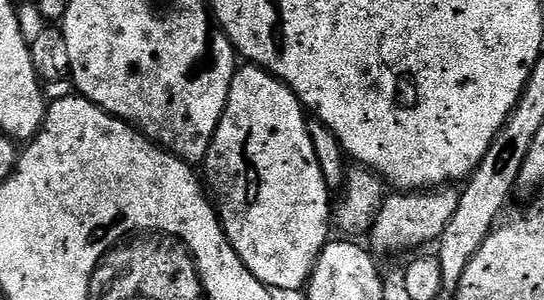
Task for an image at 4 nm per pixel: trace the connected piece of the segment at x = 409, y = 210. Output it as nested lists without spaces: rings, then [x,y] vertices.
[[[449,184],[444,188],[434,189],[432,192],[393,192],[386,197],[377,210],[376,216],[373,218],[373,225],[367,235],[367,246],[374,255],[381,254],[397,254],[400,250],[407,250],[415,246],[417,248],[425,248],[430,244],[436,243],[441,237],[443,228],[447,228],[447,224],[451,224],[451,216],[455,216],[455,208],[459,208],[459,196],[461,190],[456,185]]]

